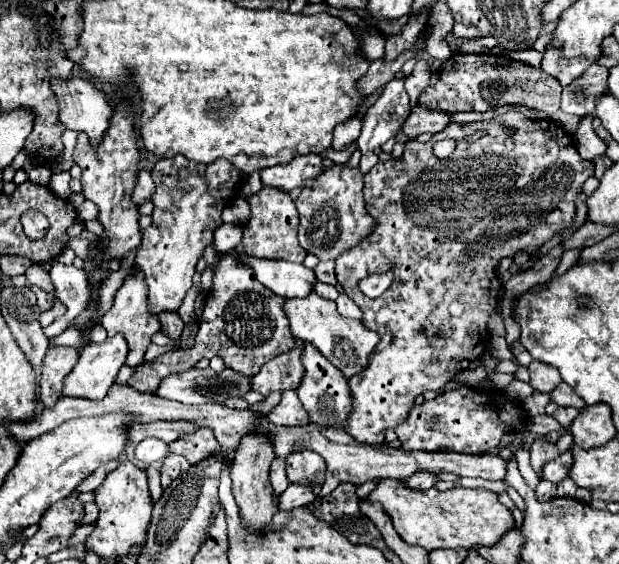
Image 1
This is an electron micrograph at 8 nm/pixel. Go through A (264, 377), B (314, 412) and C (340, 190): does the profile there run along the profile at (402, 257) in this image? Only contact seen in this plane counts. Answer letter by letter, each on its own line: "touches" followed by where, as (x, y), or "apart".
A: apart
B: touches (352, 403)
C: touches (368, 214)

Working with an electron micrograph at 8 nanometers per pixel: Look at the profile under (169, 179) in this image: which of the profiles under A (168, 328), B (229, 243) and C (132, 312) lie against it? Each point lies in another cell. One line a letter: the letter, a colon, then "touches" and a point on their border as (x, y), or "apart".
A: touches (167, 311)
B: touches (214, 231)
C: touches (146, 292)

